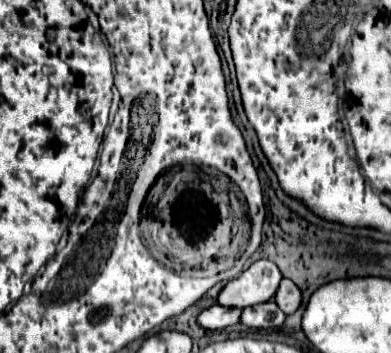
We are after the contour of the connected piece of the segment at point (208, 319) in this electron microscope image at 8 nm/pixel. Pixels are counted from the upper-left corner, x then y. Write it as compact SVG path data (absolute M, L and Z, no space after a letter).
M219 304L207 308L199 314L199 324L209 330L219 330L219 328L237 324L239 320L241 320L239 308L227 308L227 306L219 306Z

